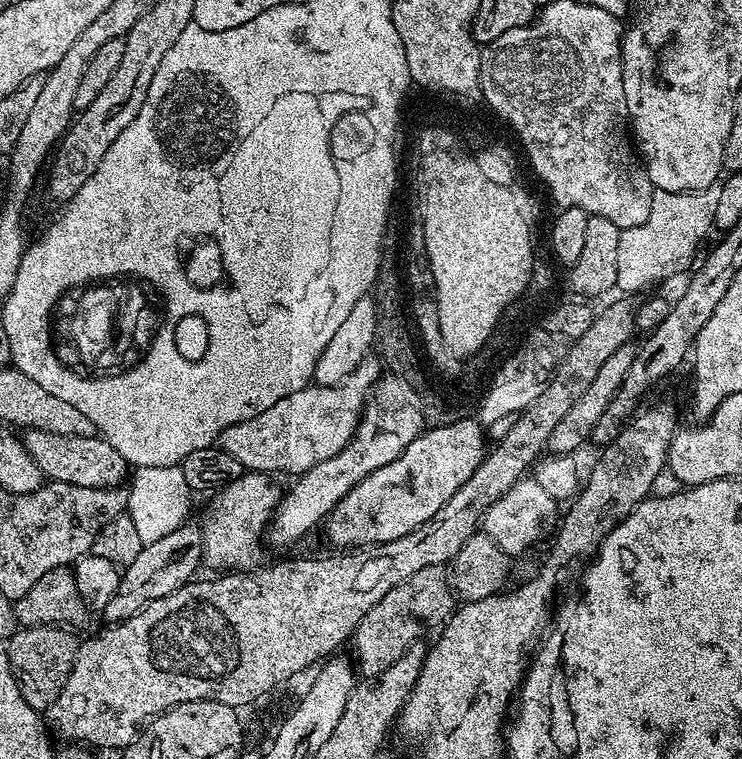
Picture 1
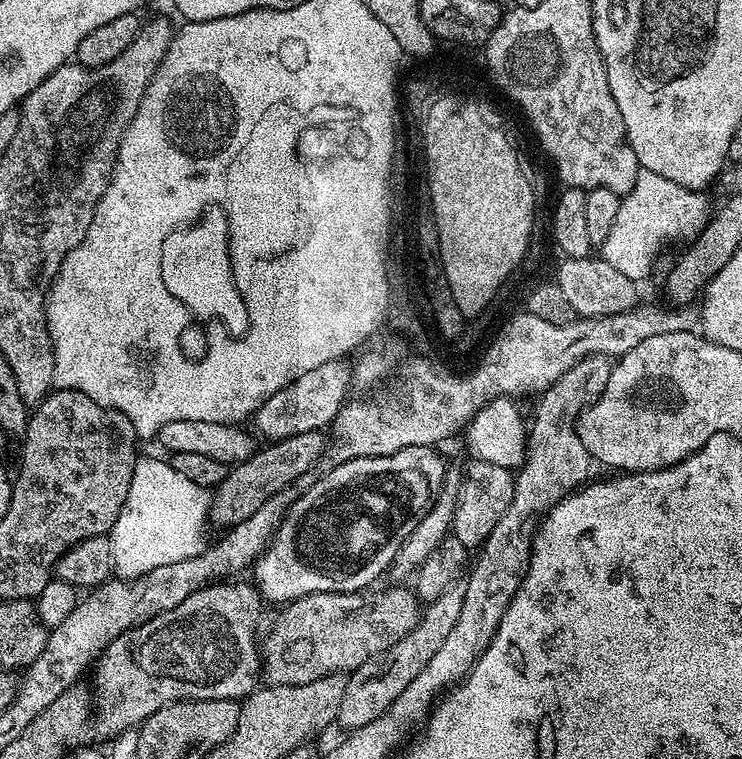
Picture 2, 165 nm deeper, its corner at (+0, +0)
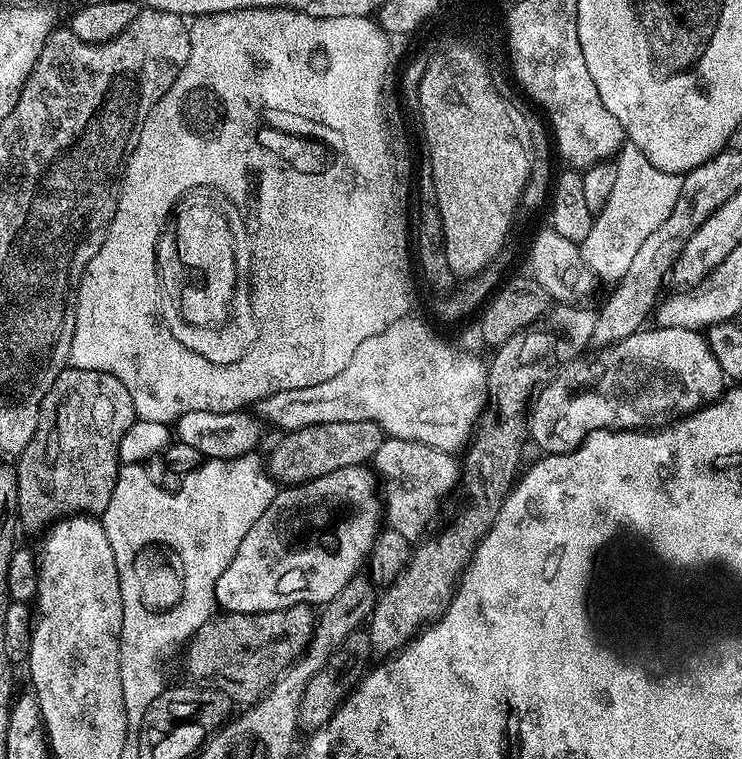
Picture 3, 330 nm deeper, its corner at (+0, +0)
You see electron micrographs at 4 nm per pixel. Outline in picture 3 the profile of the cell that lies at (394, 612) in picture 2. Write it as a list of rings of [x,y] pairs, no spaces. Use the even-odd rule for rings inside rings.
[[[299,604],[262,614],[213,615],[201,628],[195,629],[192,639],[187,641],[184,664],[196,679],[193,681],[229,680],[242,695],[249,696],[249,701],[255,702],[304,655],[314,631],[312,612],[309,605]]]

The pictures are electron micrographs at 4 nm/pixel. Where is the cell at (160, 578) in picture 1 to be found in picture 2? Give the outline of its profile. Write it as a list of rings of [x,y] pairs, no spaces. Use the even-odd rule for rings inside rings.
[[[323,431],[307,432],[306,434],[291,436],[285,440],[278,440],[264,446],[268,448],[261,447],[253,452],[252,456],[243,460],[242,463],[231,465],[228,470],[228,477],[211,493],[210,516],[215,527],[217,524],[218,527],[222,528],[221,530],[228,530],[238,522],[246,522],[246,518],[250,518],[254,514],[254,510],[259,510],[270,498],[274,498],[274,494],[278,494],[300,482],[296,480],[302,479],[323,458],[324,435]]]

